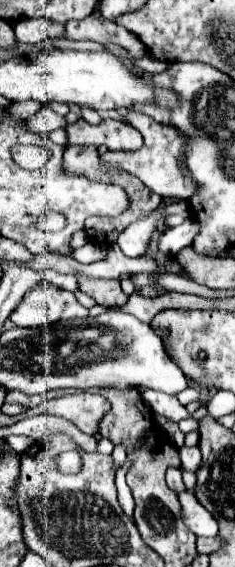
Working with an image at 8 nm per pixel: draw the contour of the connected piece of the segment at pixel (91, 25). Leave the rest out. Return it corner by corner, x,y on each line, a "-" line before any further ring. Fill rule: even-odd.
88,16
84,20
70,20
66,24
66,38
68,40
92,40
92,42
114,42
122,48
126,48
130,54
134,56
142,56
146,54
144,44
138,40
138,36
134,36
132,32
128,32
126,28
108,22
98,16

